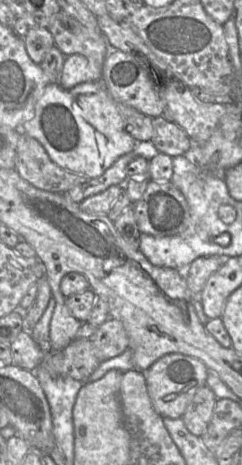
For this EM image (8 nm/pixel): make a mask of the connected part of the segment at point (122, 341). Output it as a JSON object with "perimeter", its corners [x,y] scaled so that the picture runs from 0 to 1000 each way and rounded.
{"perimeter":[[[463,684],[417,697],[364,729],[405,753],[417,778],[479,768],[533,748],[533,729],[504,695]]]}

